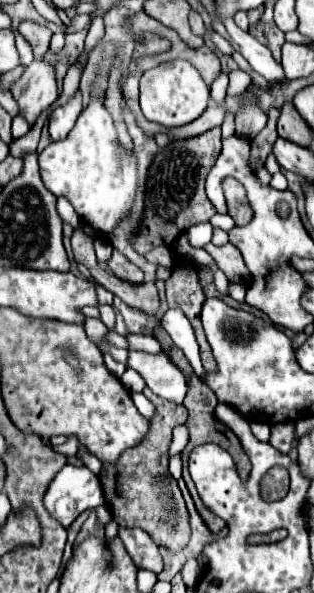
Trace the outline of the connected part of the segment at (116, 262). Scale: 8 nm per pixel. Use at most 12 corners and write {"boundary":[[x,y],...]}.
{"boundary":[[113,250],[109,268],[121,280],[144,282],[143,272],[119,250]]}

